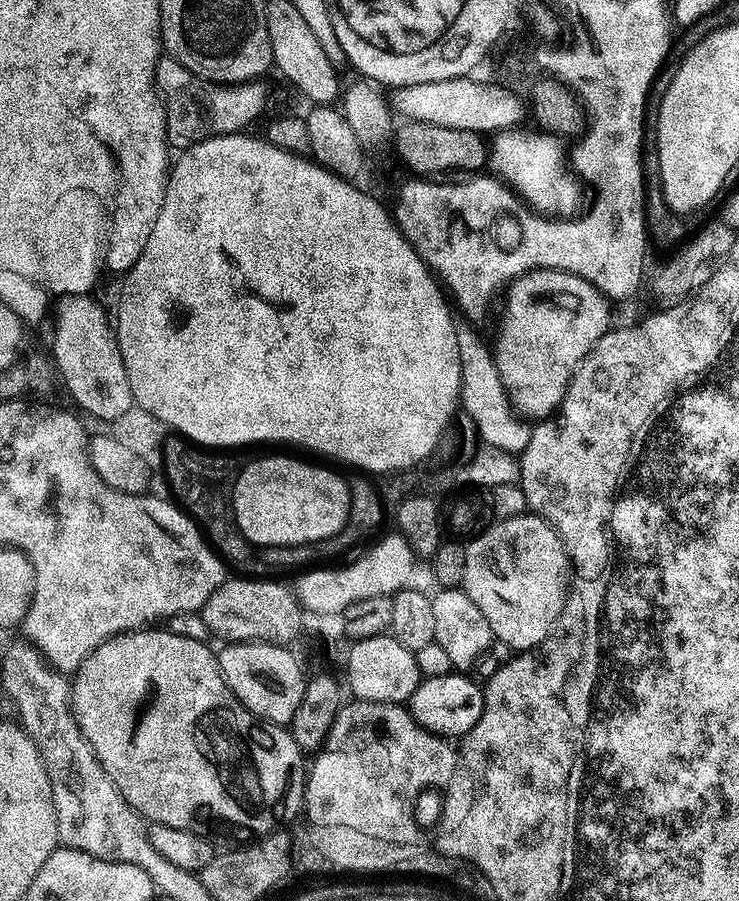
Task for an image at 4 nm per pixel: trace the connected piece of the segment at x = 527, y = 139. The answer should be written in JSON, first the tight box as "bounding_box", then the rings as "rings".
{"bounding_box":[490,126,582,218],"rings":[[[517,126],[506,132],[497,132],[495,133],[495,135],[491,137],[490,168],[492,164],[493,170],[497,172],[497,173],[493,172],[493,173],[495,173],[495,175],[499,177],[499,179],[503,181],[503,183],[507,184],[508,187],[512,189],[513,193],[515,193],[515,195],[519,197],[519,199],[521,196],[521,198],[524,199],[526,203],[528,203],[525,205],[527,205],[529,209],[535,210],[537,213],[543,214],[545,217],[548,217],[548,218],[571,217],[573,213],[575,213],[572,211],[574,211],[575,208],[578,207],[580,204],[580,188],[582,189],[582,184],[581,184],[581,181],[578,179],[575,171],[573,171],[573,169],[570,167],[570,160],[569,160],[569,157],[566,155],[566,148],[564,152],[565,141],[561,139],[561,137],[554,136],[552,135],[552,133],[546,132],[543,130],[535,130],[536,132],[523,132],[524,130],[525,129],[523,127]]]}

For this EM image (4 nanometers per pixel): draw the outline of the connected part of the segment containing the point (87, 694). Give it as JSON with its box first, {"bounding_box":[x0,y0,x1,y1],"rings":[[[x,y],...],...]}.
{"bounding_box":[70,626,306,837],"rings":[[[152,626],[147,630],[133,630],[112,636],[102,642],[81,662],[70,680],[70,703],[72,714],[76,717],[82,734],[94,750],[98,762],[107,770],[122,798],[144,818],[145,821],[166,826],[178,826],[178,830],[186,830],[208,834],[216,832],[221,820],[224,824],[233,824],[236,828],[245,828],[253,837],[265,837],[280,826],[292,812],[292,807],[299,805],[304,799],[304,782],[306,779],[306,756],[300,751],[298,742],[294,742],[291,731],[279,724],[266,724],[257,720],[242,702],[226,686],[224,676],[220,672],[220,662],[215,651],[211,652],[205,641],[194,638],[182,638],[182,634],[174,634],[170,630],[159,632],[159,627]]]}

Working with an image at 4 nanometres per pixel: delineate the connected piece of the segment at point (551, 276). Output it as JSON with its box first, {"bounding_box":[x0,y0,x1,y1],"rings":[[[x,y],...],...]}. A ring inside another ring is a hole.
{"bounding_box":[490,268,610,422],"rings":[[[538,268],[535,272],[525,272],[524,275],[517,276],[507,285],[507,292],[508,297],[504,300],[504,317],[501,318],[500,329],[496,332],[496,344],[494,340],[490,349],[502,386],[508,395],[508,403],[521,417],[539,422],[551,417],[559,409],[577,366],[610,330],[610,300],[582,277],[569,272],[558,272],[555,268]]]}

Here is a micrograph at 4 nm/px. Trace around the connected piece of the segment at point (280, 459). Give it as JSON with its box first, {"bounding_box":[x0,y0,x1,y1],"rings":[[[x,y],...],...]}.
{"bounding_box":[230,456,348,548],"rings":[[[264,456],[241,467],[230,497],[236,525],[253,546],[284,548],[327,542],[348,522],[348,480],[292,456]]]}

